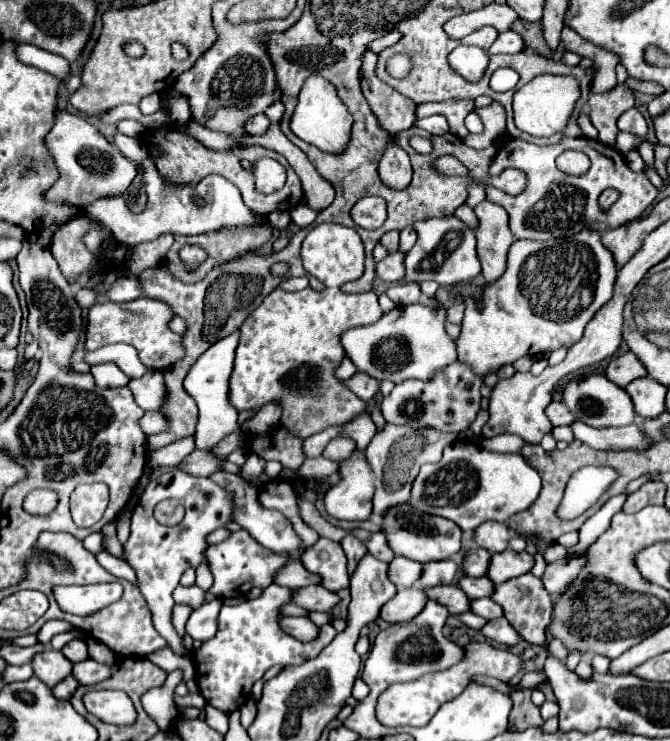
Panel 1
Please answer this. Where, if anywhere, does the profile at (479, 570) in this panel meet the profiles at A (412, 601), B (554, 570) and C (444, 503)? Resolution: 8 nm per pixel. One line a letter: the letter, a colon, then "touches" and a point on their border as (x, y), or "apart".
A: apart
B: apart
C: apart

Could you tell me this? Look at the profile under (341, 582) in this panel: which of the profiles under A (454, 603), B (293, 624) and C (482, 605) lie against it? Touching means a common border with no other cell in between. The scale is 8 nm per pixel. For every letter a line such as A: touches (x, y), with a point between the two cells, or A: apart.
A: apart
B: apart
C: apart

